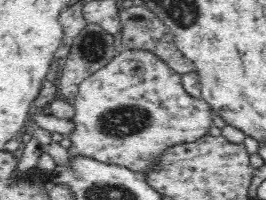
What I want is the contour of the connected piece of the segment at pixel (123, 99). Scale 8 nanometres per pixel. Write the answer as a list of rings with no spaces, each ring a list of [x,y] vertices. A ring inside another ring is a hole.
[[[126,49],[126,51],[116,54],[108,65],[101,67],[96,73],[89,75],[80,82],[78,93],[71,102],[75,107],[75,114],[71,119],[75,128],[67,135],[67,138],[71,139],[71,146],[67,149],[67,153],[69,155],[78,155],[79,153],[80,155],[85,155],[86,157],[91,157],[92,159],[97,159],[104,163],[115,163],[116,165],[131,169],[133,172],[141,173],[144,171],[144,173],[141,173],[142,176],[150,171],[150,167],[154,165],[154,159],[156,159],[166,147],[176,145],[176,143],[190,143],[190,141],[196,141],[198,137],[206,135],[206,133],[208,133],[208,127],[212,126],[212,119],[210,119],[212,109],[209,103],[201,101],[200,98],[192,97],[186,92],[182,85],[181,75],[172,70],[164,60],[160,60],[158,56],[148,51],[131,51],[130,49]]]

